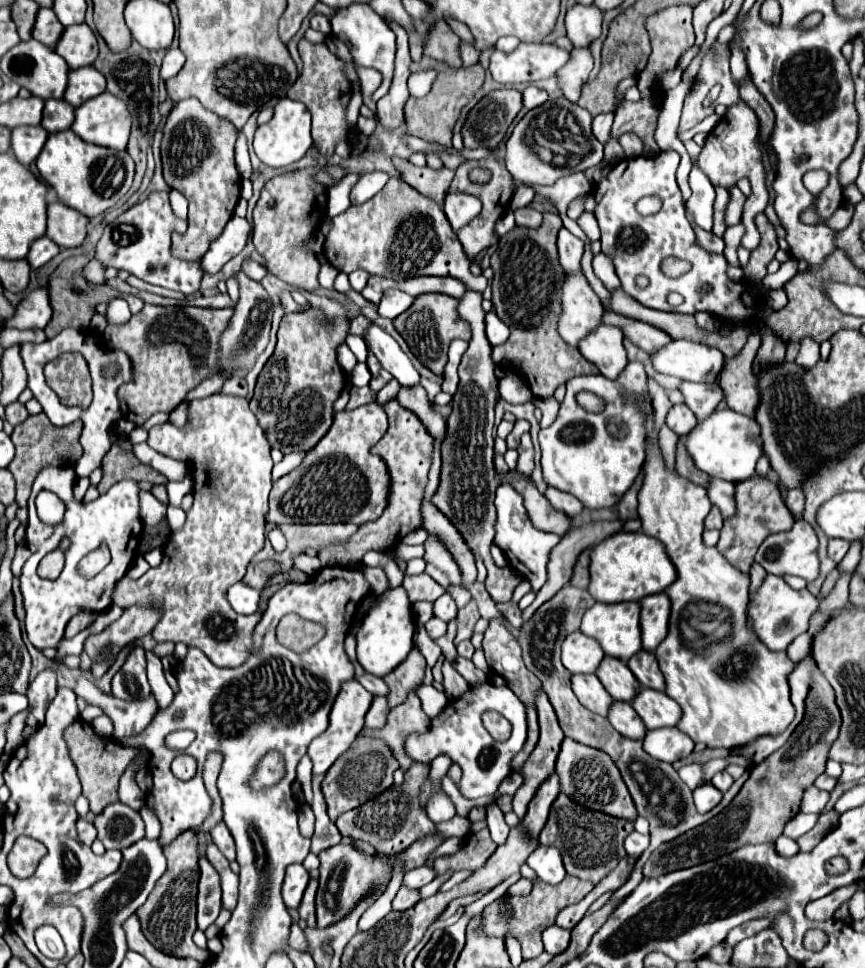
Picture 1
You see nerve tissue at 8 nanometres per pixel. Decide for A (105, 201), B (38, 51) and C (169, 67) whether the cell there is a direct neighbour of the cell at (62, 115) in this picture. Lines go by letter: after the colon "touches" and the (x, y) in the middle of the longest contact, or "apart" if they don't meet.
A: touches (59, 131)
B: touches (53, 98)
C: apart

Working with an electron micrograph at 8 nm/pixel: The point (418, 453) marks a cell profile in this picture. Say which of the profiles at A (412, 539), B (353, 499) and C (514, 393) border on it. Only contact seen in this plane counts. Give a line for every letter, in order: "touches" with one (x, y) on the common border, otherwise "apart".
A: touches (408, 533)
B: touches (389, 491)
C: apart

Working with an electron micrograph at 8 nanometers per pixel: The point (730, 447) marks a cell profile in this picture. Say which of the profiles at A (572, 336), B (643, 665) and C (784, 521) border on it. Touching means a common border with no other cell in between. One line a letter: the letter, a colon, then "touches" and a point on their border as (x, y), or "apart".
A: apart
B: apart
C: touches (745, 479)

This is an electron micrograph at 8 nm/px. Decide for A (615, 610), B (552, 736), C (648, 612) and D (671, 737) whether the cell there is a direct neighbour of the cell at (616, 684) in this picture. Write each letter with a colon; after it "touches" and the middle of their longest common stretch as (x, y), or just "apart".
A: touches (616, 657)
B: apart
C: apart
D: apart

